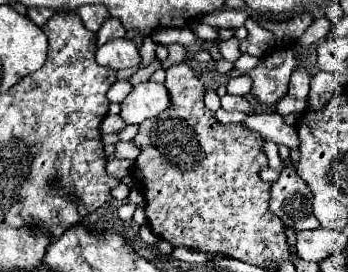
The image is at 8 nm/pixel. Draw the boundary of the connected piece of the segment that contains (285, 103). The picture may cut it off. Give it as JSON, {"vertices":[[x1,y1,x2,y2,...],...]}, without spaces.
{"vertices":[[289,95,284,96,277,105,277,112,285,117,288,114,301,114,307,108,307,100,298,100]]}

